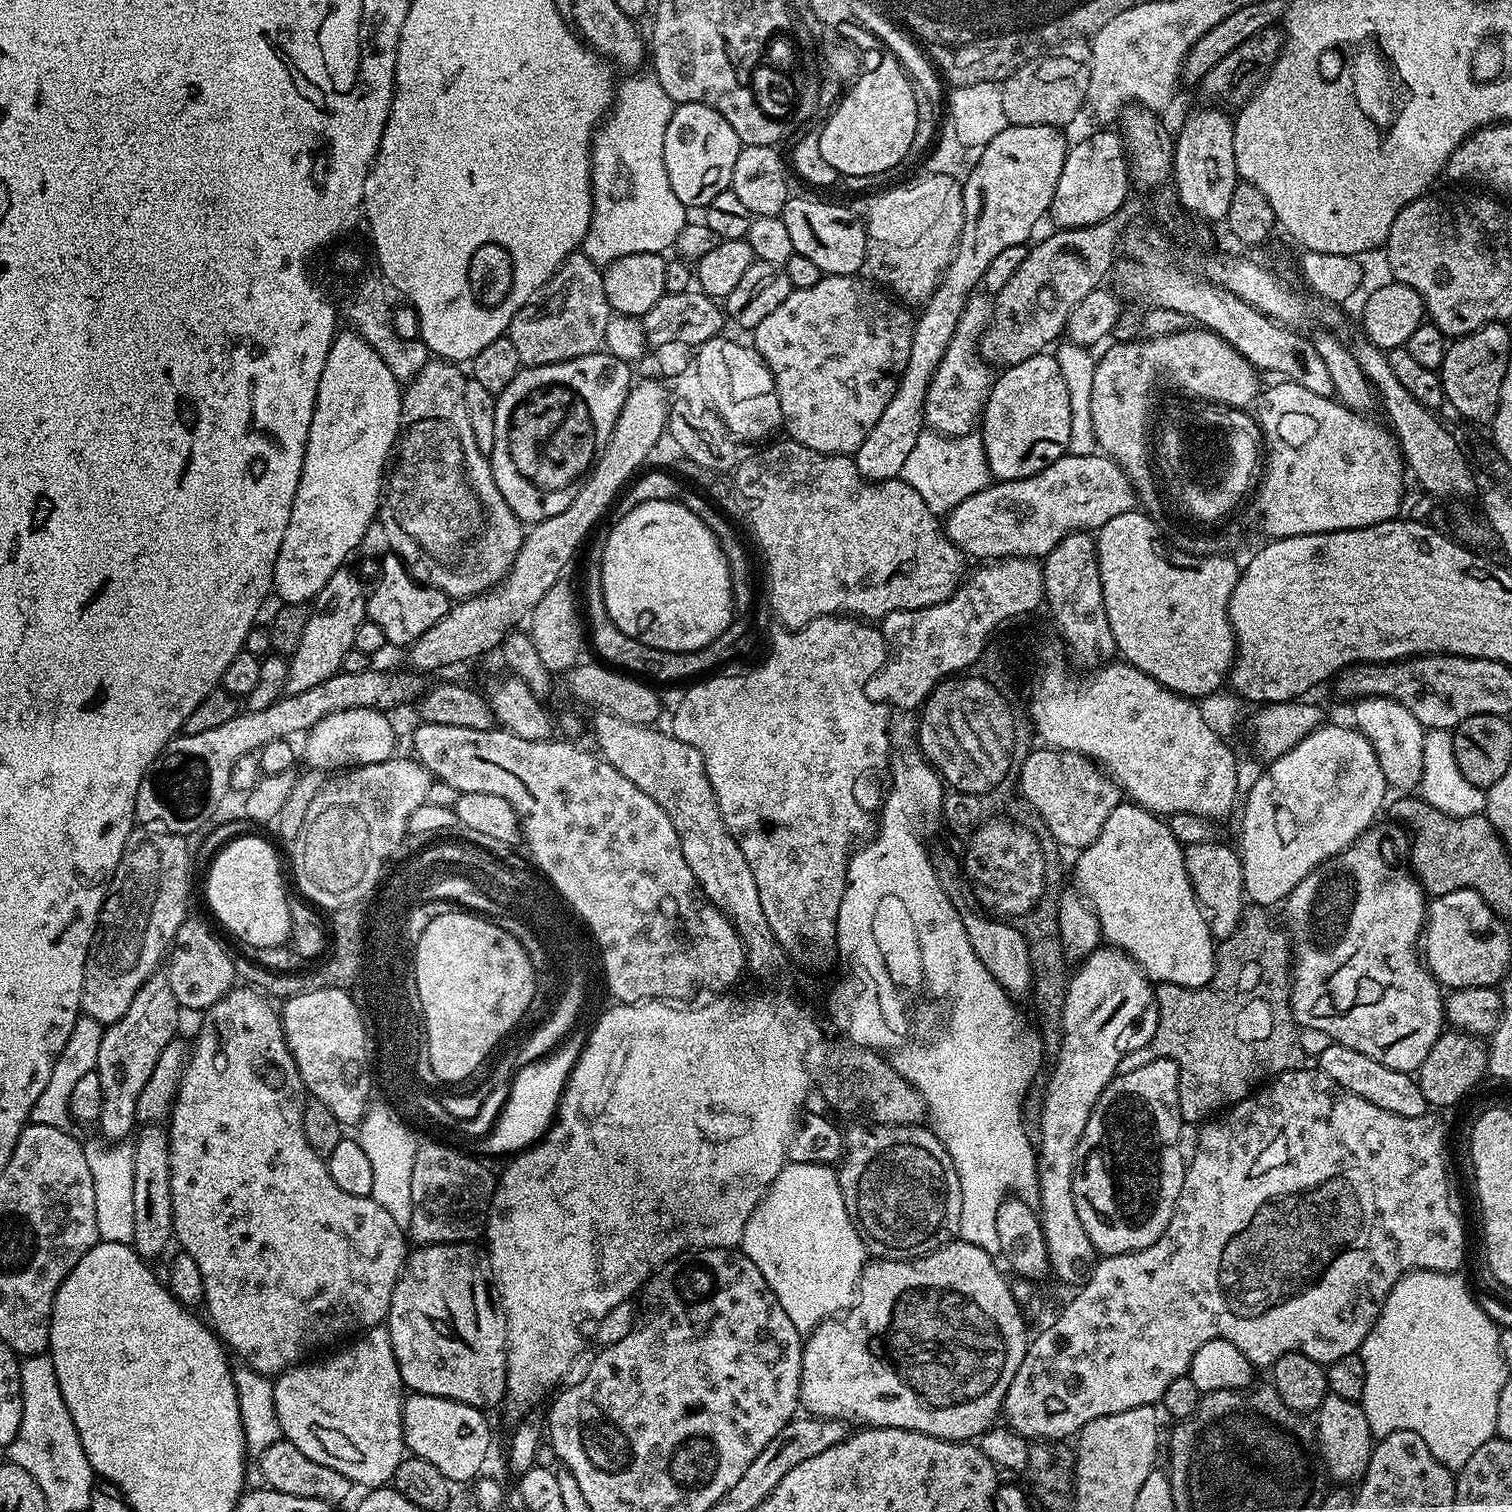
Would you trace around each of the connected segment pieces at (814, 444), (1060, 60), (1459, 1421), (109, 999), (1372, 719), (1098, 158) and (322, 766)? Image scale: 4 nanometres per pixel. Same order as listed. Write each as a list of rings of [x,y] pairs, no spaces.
[[[821,275],[819,282],[807,290],[793,288],[786,298],[786,302],[782,302],[782,306],[778,306],[778,310],[773,310],[768,317],[762,318],[762,322],[758,322],[758,326],[754,330],[755,350],[758,354],[762,354],[776,383],[776,393],[778,402],[782,406],[782,418],[784,419],[783,431],[788,431],[785,433],[802,446],[806,446],[810,450],[824,452],[827,456],[852,456],[858,450],[858,446],[862,446],[862,442],[866,442],[866,434],[870,434],[870,430],[874,430],[874,422],[878,422],[878,418],[882,418],[882,410],[886,410],[886,402],[890,402],[890,398],[894,398],[894,389],[902,378],[902,372],[906,370],[906,358],[910,358],[913,313],[908,313],[911,311],[903,303],[894,302],[893,297],[881,291],[875,283],[869,282],[867,279],[864,279],[865,281],[860,279],[859,275]]]
[[[1083,39],[1067,41],[1058,54],[1040,63],[1032,64],[1032,67],[1023,71],[1015,71],[1002,81],[1002,106],[1006,109],[1006,118],[1009,124],[1018,126],[1054,126],[1063,129],[1064,124],[1071,122],[1072,118],[1079,114],[1080,108],[1085,107],[1088,99],[1088,87],[1090,86],[1090,58],[1091,47]]]
[[[1417,1270],[1407,1272],[1397,1284],[1392,1287],[1370,1334],[1362,1342],[1359,1350],[1360,1361],[1366,1374],[1366,1382],[1362,1390],[1362,1398],[1358,1403],[1364,1408],[1366,1422],[1370,1422],[1370,1430],[1373,1437],[1389,1436],[1391,1432],[1398,1430],[1410,1430],[1418,1434],[1430,1446],[1434,1458],[1442,1462],[1446,1467],[1458,1470],[1470,1462],[1470,1457],[1474,1455],[1474,1450],[1482,1446],[1487,1440],[1496,1436],[1496,1419],[1498,1418],[1498,1398],[1502,1394],[1502,1386],[1510,1378],[1510,1370],[1502,1362],[1502,1354],[1498,1350],[1498,1334],[1500,1328],[1495,1320],[1491,1320],[1482,1310],[1479,1299],[1468,1289],[1466,1281],[1456,1272],[1431,1272],[1430,1270]]]
[[[152,826],[133,827],[130,838],[122,850],[116,872],[108,881],[108,893],[100,908],[96,935],[88,948],[84,967],[84,985],[80,1006],[83,1015],[94,1018],[105,1026],[113,1024],[126,1014],[134,994],[165,963],[172,947],[172,940],[178,934],[178,926],[189,919],[188,887],[192,884],[192,856],[188,853],[189,841],[175,832],[157,830]]]
[[[1366,696],[1355,701],[1352,716],[1355,727],[1374,746],[1374,754],[1378,754],[1378,766],[1386,778],[1389,789],[1397,793],[1408,794],[1420,783],[1423,772],[1423,738],[1426,729],[1423,724],[1406,710],[1400,702],[1394,702],[1385,696]]]
[[[1100,131],[1104,132],[1092,132],[1068,149],[1062,178],[1058,178],[1050,209],[1050,220],[1052,216],[1057,229],[1089,228],[1110,218],[1130,196],[1128,154],[1124,150],[1124,141],[1115,131]]]
[[[351,708],[338,710],[322,718],[303,737],[302,760],[308,768],[317,768],[326,774],[336,774],[349,768],[386,762],[397,755],[396,728],[379,708]]]

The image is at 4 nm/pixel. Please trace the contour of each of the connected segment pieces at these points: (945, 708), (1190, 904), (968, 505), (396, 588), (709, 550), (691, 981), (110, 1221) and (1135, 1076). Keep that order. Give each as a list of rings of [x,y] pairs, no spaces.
[[[968,675],[946,678],[932,689],[931,694],[921,705],[916,729],[916,744],[925,761],[940,774],[941,779],[951,788],[981,796],[988,788],[996,788],[1003,779],[1006,780],[1011,762],[1011,750],[1015,734],[1015,715],[1012,714],[1001,689],[984,679]]]
[[[1122,802],[1113,810],[1110,818],[1106,818],[1106,826],[1102,826],[1098,838],[1094,838],[1094,842],[1090,842],[1090,846],[1079,849],[1077,856],[1080,857],[1076,860],[1077,885],[1075,884],[1075,887],[1094,910],[1094,914],[1100,923],[1101,937],[1111,947],[1119,948],[1121,952],[1125,952],[1144,971],[1149,980],[1156,984],[1177,984],[1183,988],[1201,988],[1202,985],[1210,982],[1210,978],[1216,969],[1217,945],[1213,941],[1212,932],[1208,929],[1208,917],[1204,909],[1201,908],[1198,898],[1192,889],[1192,883],[1186,874],[1184,850],[1185,845],[1180,844],[1178,838],[1174,838],[1171,823],[1165,822],[1157,813],[1150,812],[1141,805]]]
[[[1065,454],[1058,462],[1050,462],[1046,470],[1034,474],[1030,478],[1002,480],[989,483],[988,487],[978,490],[978,494],[970,494],[966,502],[958,502],[954,510],[946,514],[942,531],[950,538],[950,542],[964,553],[972,556],[976,562],[1006,560],[1010,556],[1026,556],[1043,558],[1072,532],[1098,530],[1110,518],[1118,518],[1118,514],[1126,514],[1137,507],[1138,497],[1128,476],[1110,457],[1103,454],[1091,456],[1073,456]]]
[[[388,554],[381,562],[380,572],[376,585],[373,588],[371,585],[368,592],[367,619],[374,621],[382,629],[389,645],[411,646],[415,640],[422,638],[422,634],[426,634],[426,630],[430,630],[430,626],[434,626],[434,622],[446,615],[450,607],[450,597],[442,590],[421,584],[413,578],[404,561],[395,554]]]
[[[646,500],[619,518],[604,540],[604,553],[598,561],[606,614],[614,626],[658,650],[698,650],[714,642],[732,625],[734,607],[728,560],[710,526],[676,500]]]
[[[417,723],[416,733],[412,736],[412,748],[414,751],[415,759],[419,760],[427,772],[432,773],[433,777],[441,784],[449,784],[454,786],[456,793],[462,792],[477,792],[478,794],[498,794],[498,798],[506,798],[506,802],[510,802],[510,806],[515,810],[516,817],[520,819],[520,831],[522,833],[523,843],[528,843],[528,848],[532,851],[532,856],[536,859],[538,867],[544,871],[544,876],[549,885],[559,894],[560,898],[566,902],[570,902],[579,908],[580,915],[588,917],[588,920],[592,921],[592,926],[596,928],[597,936],[600,936],[600,940],[604,941],[605,946],[608,948],[608,976],[611,976],[611,987],[609,993],[611,997],[622,1004],[629,1004],[630,1002],[638,1002],[639,1000],[667,1000],[669,1002],[675,1001],[676,996],[684,996],[687,992],[692,992],[695,988],[720,988],[716,990],[728,990],[732,983],[739,978],[740,975],[745,975],[746,961],[744,959],[744,943],[740,940],[739,934],[736,932],[736,927],[725,918],[722,913],[714,907],[713,904],[709,904],[706,897],[704,897],[704,891],[698,886],[698,882],[694,878],[694,874],[690,874],[690,866],[686,866],[686,858],[682,858],[682,846],[678,842],[678,834],[674,834],[674,825],[670,823],[670,818],[666,818],[666,810],[662,810],[662,806],[658,806],[658,802],[654,802],[654,798],[649,798],[648,795],[642,794],[642,790],[638,790],[638,786],[634,786],[634,782],[630,782],[630,778],[626,778],[622,774],[618,774],[618,770],[614,770],[614,766],[610,766],[610,762],[606,762],[603,756],[597,754],[595,751],[587,752],[584,748],[579,748],[576,742],[569,742],[564,738],[553,738],[551,740],[539,740],[538,742],[530,742],[526,738],[518,738],[514,734],[503,730],[470,730],[465,727],[459,726],[444,726],[444,725],[432,725],[427,723]]]
[[[88,1142],[84,1147],[94,1181],[95,1218],[100,1240],[129,1244],[134,1236],[134,1164],[132,1144],[128,1142]]]
[[[1157,1058],[1148,1066],[1116,1075],[1106,1090],[1102,1090],[1086,1122],[1086,1130],[1076,1151],[1078,1163],[1072,1174],[1072,1193],[1078,1222],[1082,1222],[1082,1230],[1086,1230],[1101,1257],[1137,1252],[1158,1242],[1174,1214],[1186,1167],[1182,1154],[1178,1154],[1178,1134],[1182,1123],[1179,1091],[1178,1066],[1167,1058]]]

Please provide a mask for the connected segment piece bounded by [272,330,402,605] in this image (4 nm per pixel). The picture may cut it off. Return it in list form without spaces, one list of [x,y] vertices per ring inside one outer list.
[[[341,331],[336,339],[332,341],[330,354],[326,354],[326,366],[322,366],[322,378],[318,382],[316,405],[314,406],[314,414],[310,422],[310,434],[306,442],[302,478],[298,482],[294,506],[290,510],[290,526],[286,526],[286,538],[282,538],[282,546],[278,550],[278,558],[274,562],[272,587],[275,595],[278,594],[281,596],[279,599],[283,601],[283,603],[307,605],[309,602],[315,600],[317,594],[322,590],[322,586],[326,586],[326,582],[330,582],[332,575],[345,567],[344,559],[363,542],[364,535],[368,532],[368,527],[370,527],[371,524],[375,525],[377,523],[380,501],[386,483],[386,469],[389,467],[390,457],[393,455],[396,446],[396,438],[400,435],[401,410],[402,384],[400,381],[396,380],[394,374],[390,372],[389,367],[386,366],[382,358],[375,353],[375,350],[373,350],[356,331]]]

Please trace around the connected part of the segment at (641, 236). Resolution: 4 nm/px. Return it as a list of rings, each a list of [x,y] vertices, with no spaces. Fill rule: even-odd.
[[[644,74],[629,75],[632,77],[617,87],[612,110],[604,117],[592,138],[592,221],[584,235],[582,251],[598,266],[607,266],[626,255],[667,253],[667,248],[669,251],[675,245],[678,234],[690,220],[689,209],[678,202],[678,194],[670,190],[670,178],[666,174],[664,161],[666,126],[670,126],[674,101],[666,90],[662,90],[655,75],[640,75]]]

